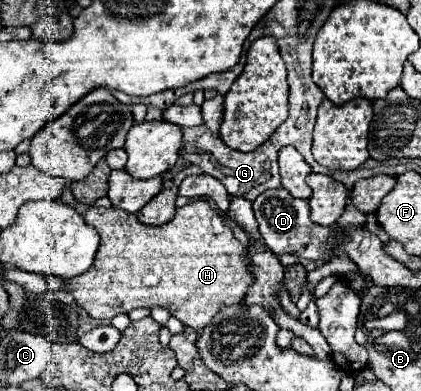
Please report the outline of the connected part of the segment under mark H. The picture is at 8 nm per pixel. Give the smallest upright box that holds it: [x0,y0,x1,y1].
[66,199,254,329]

